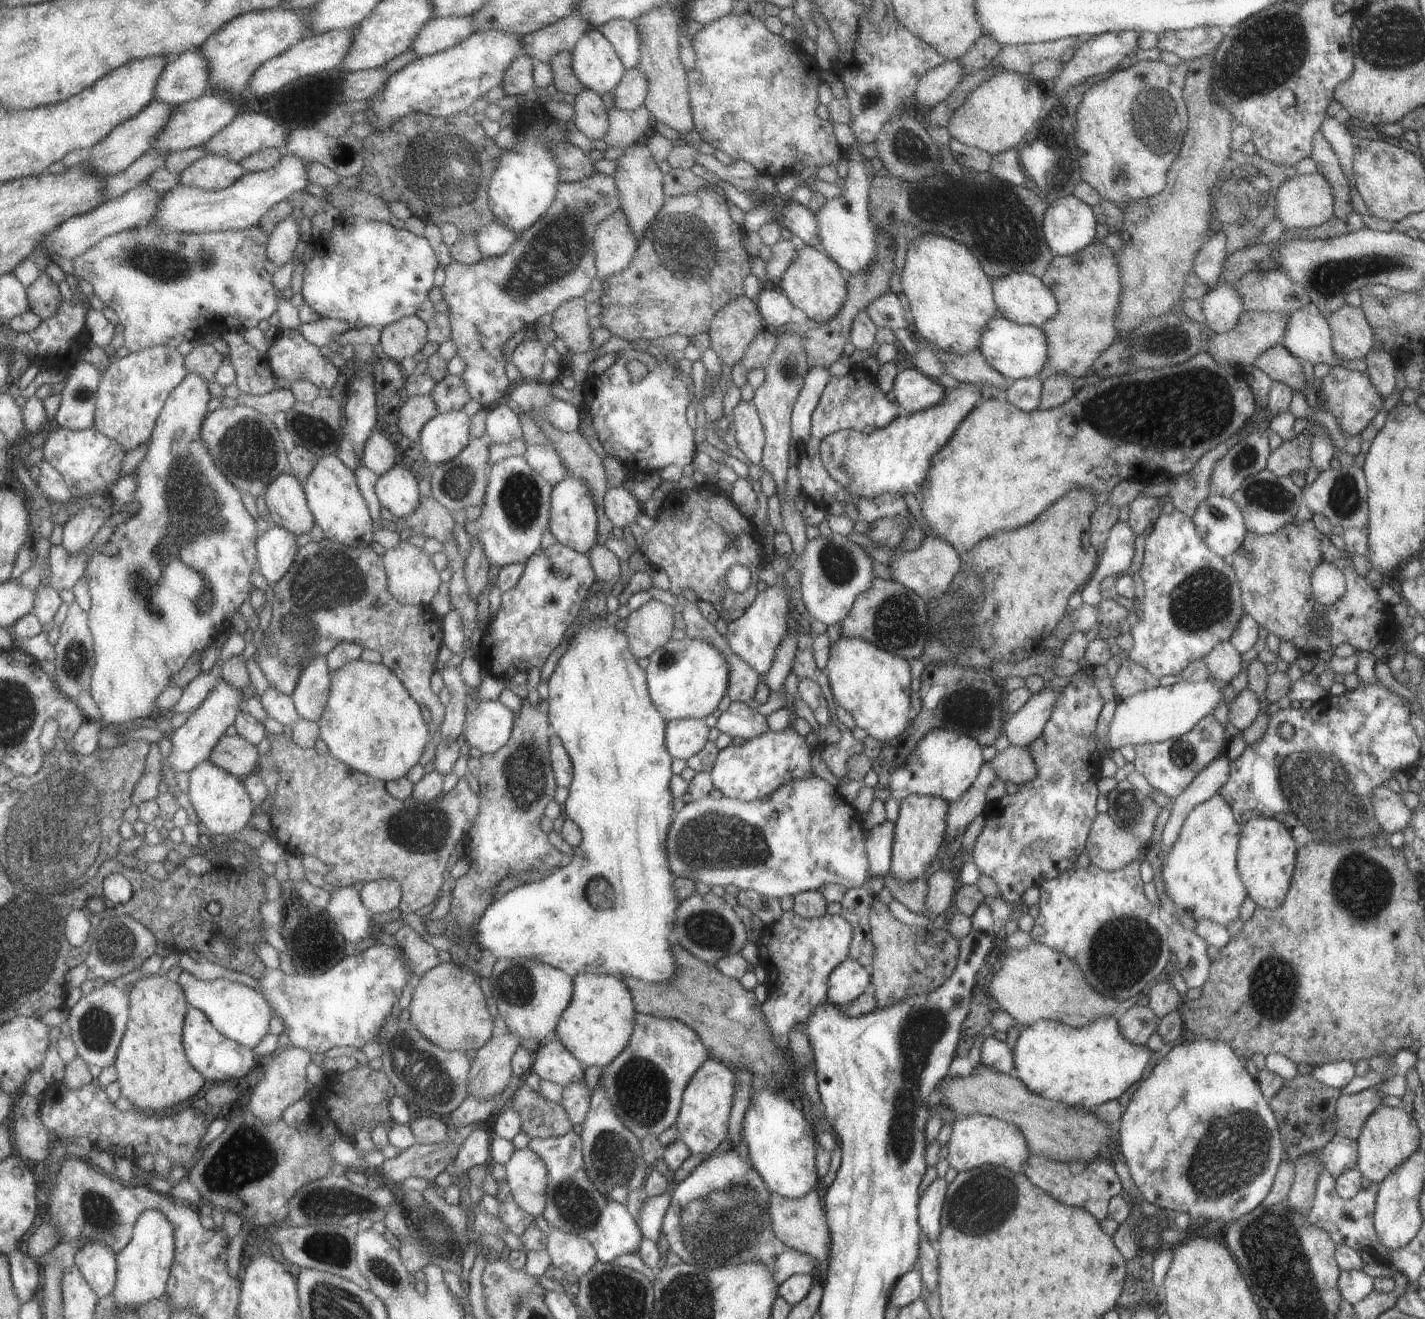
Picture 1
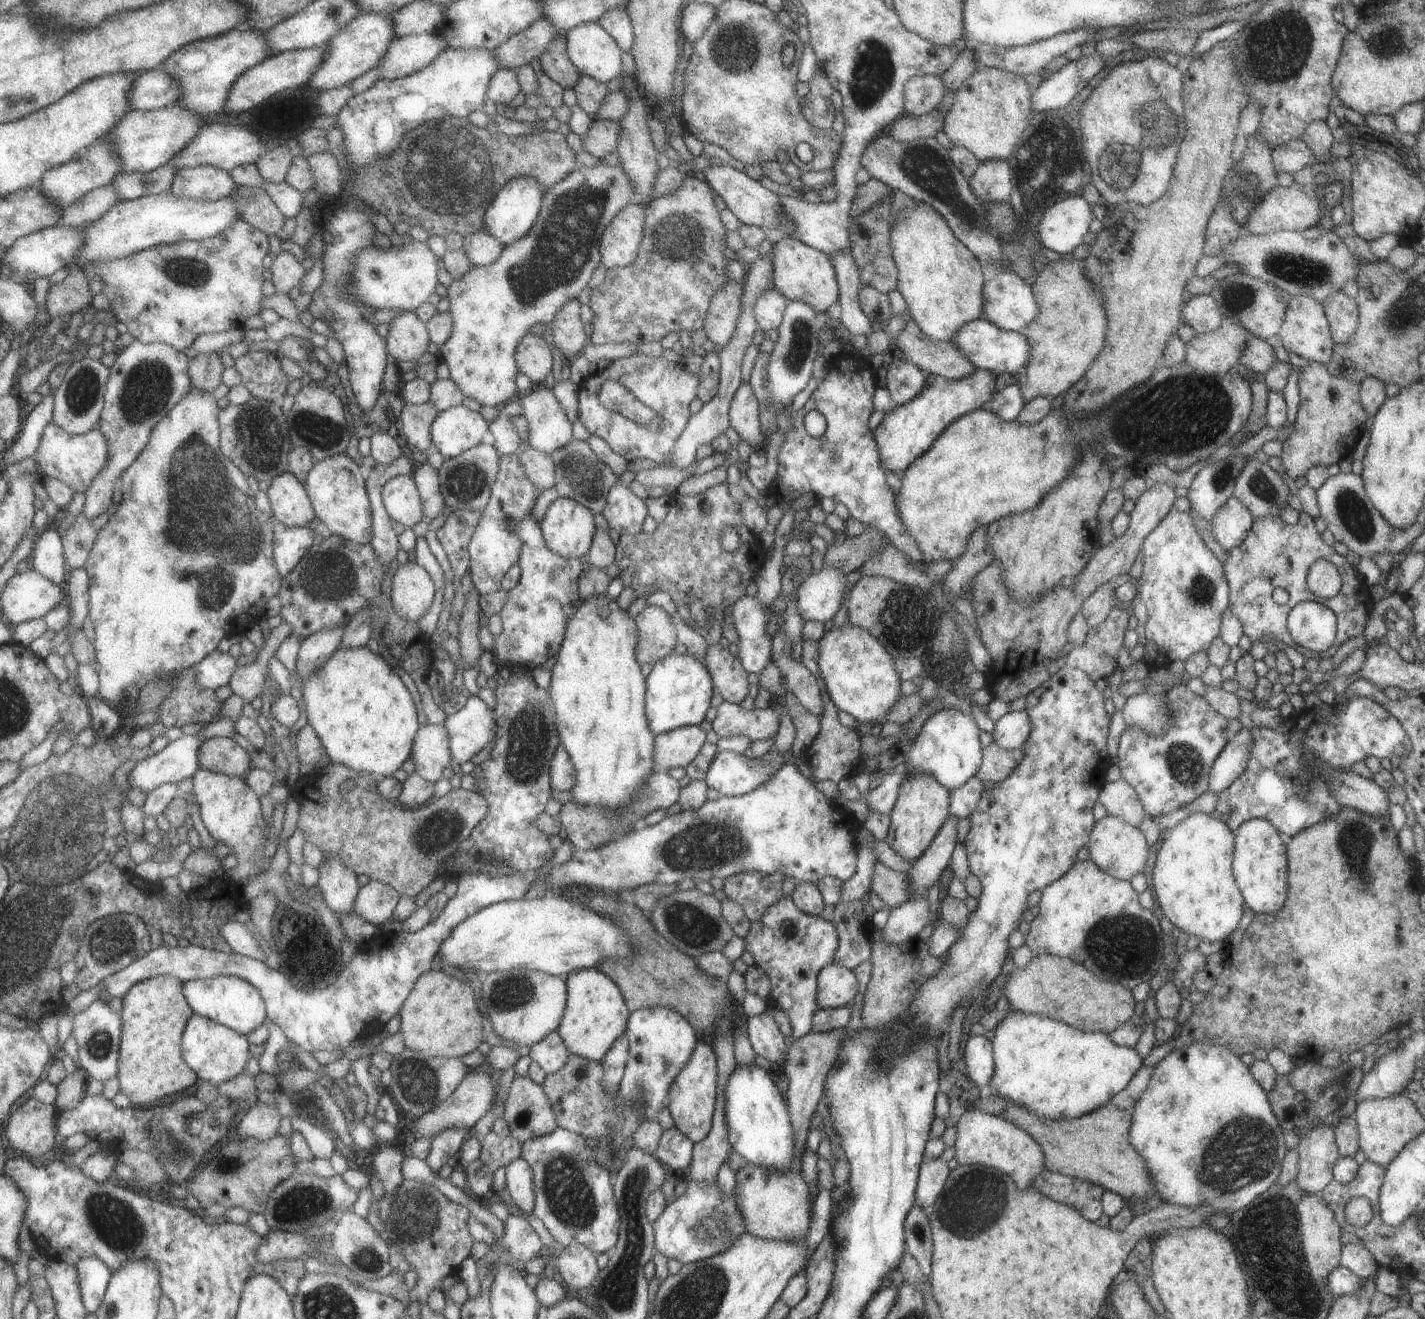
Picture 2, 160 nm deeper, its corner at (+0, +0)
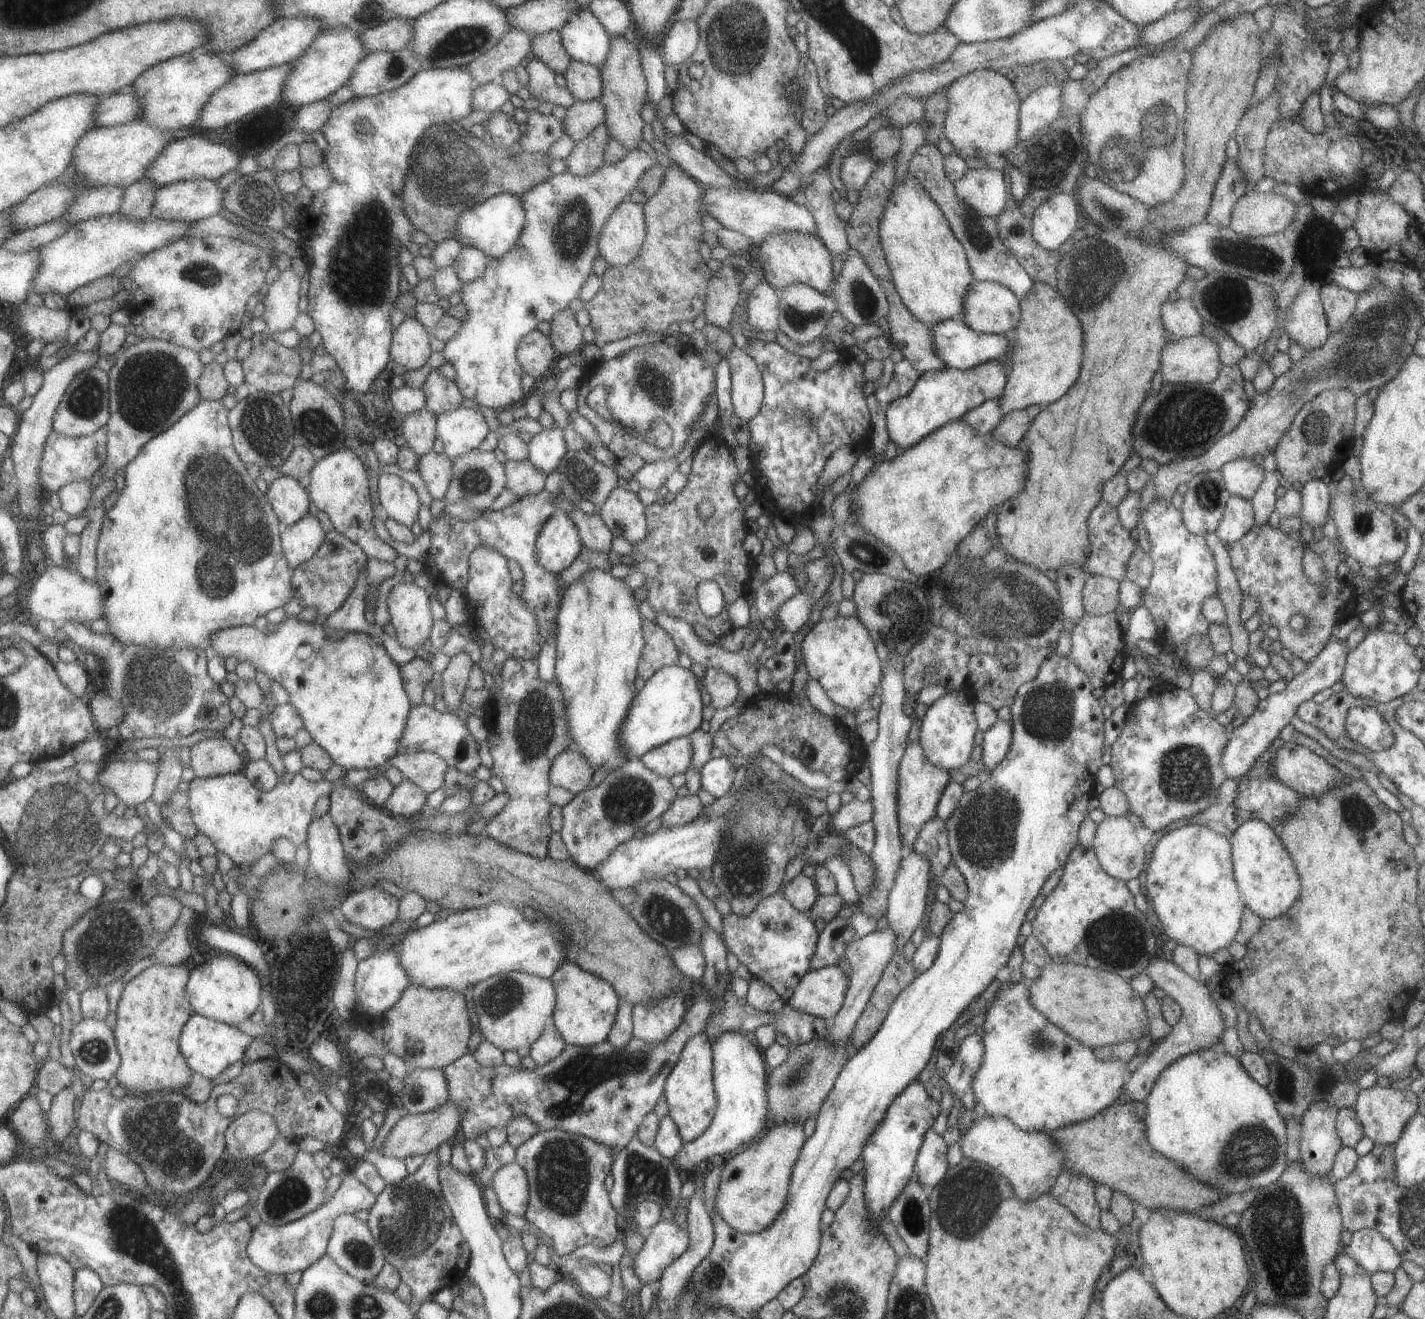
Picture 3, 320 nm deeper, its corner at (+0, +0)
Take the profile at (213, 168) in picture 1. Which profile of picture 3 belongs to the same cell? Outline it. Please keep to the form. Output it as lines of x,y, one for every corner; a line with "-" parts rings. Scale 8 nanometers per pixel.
193,179
161,187
154,200
152,216
164,221
171,218
175,221
196,223
210,216
219,215
221,208
224,208
225,190
221,190
216,182
209,179

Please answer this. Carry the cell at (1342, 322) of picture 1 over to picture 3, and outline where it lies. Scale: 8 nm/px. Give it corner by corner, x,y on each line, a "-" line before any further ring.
1334,282
1322,285
1320,301
1331,331
1337,330
1348,320
1355,308
1356,293

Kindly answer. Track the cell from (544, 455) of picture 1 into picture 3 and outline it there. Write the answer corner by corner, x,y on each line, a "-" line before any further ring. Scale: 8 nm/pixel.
525,458
523,461
509,461
503,463
506,478
505,488
515,496
534,495
543,489
545,474

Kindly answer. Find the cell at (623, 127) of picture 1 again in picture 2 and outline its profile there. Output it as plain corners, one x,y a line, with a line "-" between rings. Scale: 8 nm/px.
595,119
591,122
588,131
580,137
581,149
603,162
606,154
616,150
618,132
617,121

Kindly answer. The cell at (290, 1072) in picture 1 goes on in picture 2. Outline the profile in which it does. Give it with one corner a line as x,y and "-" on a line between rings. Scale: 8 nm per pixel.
255,1104
253,1108
247,1108
237,1126
237,1134
241,1139
256,1138
260,1141
270,1141
278,1135
282,1118
277,1108

